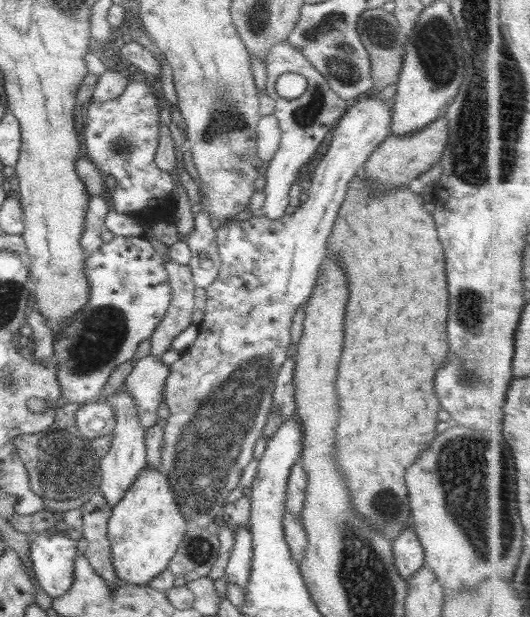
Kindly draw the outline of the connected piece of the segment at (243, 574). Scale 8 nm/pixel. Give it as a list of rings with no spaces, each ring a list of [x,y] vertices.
[[[239,526],[234,531],[235,545],[229,557],[226,575],[229,584],[235,583],[243,593],[247,593],[251,563],[253,561],[252,535],[245,526]]]

